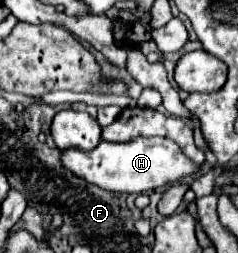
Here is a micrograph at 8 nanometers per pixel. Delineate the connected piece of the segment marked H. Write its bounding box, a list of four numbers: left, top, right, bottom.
[61,138,199,192]

